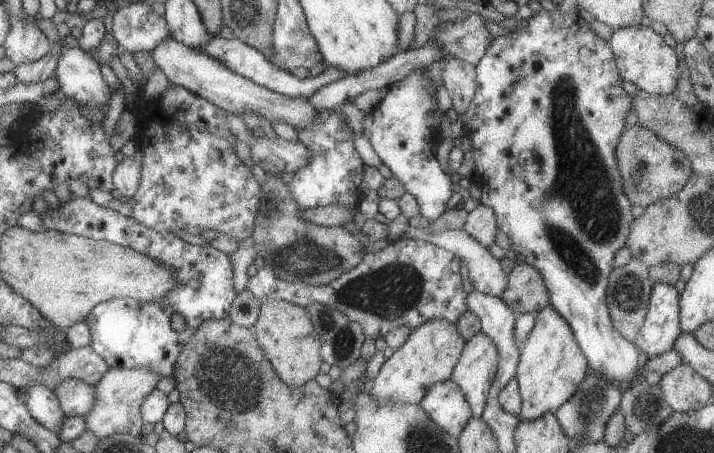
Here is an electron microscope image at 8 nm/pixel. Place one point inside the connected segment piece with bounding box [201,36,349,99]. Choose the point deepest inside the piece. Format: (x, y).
(236, 56)

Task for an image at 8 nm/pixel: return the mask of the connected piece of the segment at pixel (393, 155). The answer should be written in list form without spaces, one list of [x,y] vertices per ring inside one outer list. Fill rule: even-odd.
[[[426,68],[417,69],[404,79],[388,85],[383,98],[364,114],[361,136],[367,138],[379,160],[401,182],[405,192],[417,201],[421,216],[431,222],[446,211],[452,181],[435,159],[444,112],[437,105],[437,92],[431,95],[429,87],[435,88],[435,83],[427,77]]]

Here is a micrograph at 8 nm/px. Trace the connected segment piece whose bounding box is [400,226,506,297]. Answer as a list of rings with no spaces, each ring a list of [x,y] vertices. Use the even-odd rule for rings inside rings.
[[[408,226],[405,233],[400,237],[407,239],[419,239],[426,243],[451,251],[459,260],[460,264],[465,264],[467,268],[468,280],[475,290],[485,293],[486,295],[498,297],[506,285],[506,274],[501,269],[499,260],[495,259],[480,242],[470,237],[464,229],[447,229],[444,231],[435,231],[432,229],[416,229]]]

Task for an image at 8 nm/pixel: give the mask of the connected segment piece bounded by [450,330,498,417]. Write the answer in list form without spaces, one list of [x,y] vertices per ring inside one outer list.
[[[483,331],[465,341],[450,379],[461,389],[473,417],[481,416],[497,367],[497,349]]]

